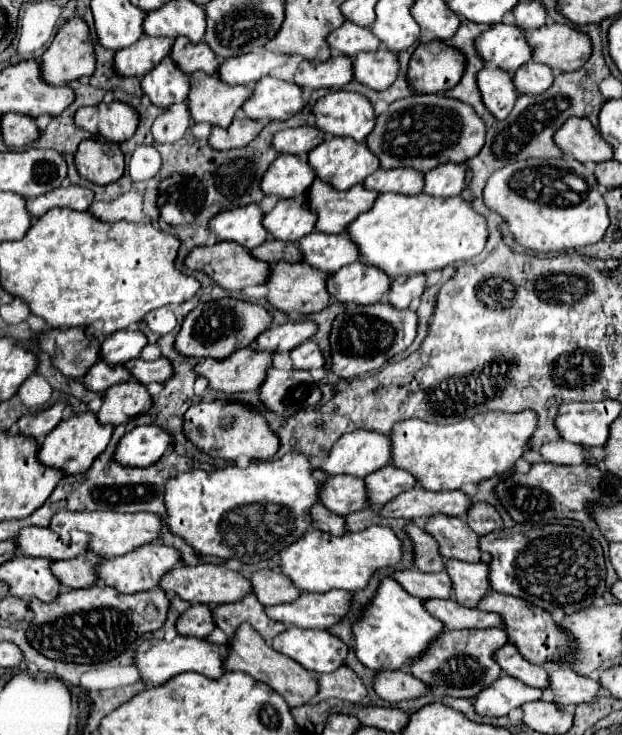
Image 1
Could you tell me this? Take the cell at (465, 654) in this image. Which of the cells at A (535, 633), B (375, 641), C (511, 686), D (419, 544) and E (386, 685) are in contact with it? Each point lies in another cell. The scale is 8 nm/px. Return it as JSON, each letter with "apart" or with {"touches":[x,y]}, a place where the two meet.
{"A":{"touches":[505,635]},"B":{"touches":[424,649]},"C":{"touches":[488,685]},"D":"apart","E":{"touches":[417,678]}}

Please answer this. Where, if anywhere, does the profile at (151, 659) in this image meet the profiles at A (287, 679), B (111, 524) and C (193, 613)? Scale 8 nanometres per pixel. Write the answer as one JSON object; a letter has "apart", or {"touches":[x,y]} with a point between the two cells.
{"A":{"touches":[225,656]},"B":"apart","C":{"touches":[191,636]}}

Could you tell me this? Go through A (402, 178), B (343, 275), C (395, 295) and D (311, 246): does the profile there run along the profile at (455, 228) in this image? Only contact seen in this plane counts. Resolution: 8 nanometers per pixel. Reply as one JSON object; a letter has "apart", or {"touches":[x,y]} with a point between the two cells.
{"A":{"touches":[401,193]},"B":{"touches":[378,267]},"C":{"touches":[409,274]},"D":{"touches":[354,243]}}

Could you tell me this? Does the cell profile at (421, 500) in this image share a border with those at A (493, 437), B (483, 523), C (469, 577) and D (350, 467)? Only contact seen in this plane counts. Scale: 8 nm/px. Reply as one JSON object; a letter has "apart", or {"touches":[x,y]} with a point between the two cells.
{"A":{"touches":[444,490]},"B":{"touches":[466,509]},"C":"apart","D":"apart"}

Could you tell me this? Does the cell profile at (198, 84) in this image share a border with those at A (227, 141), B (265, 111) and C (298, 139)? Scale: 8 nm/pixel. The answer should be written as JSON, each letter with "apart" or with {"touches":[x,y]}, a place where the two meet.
{"A":{"touches":[225,127]},"B":{"touches":[248,97]},"C":"apart"}

